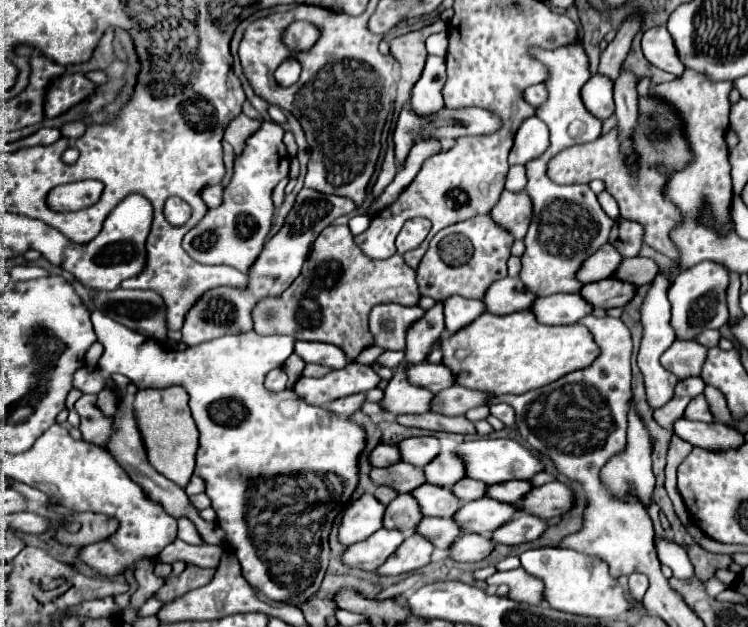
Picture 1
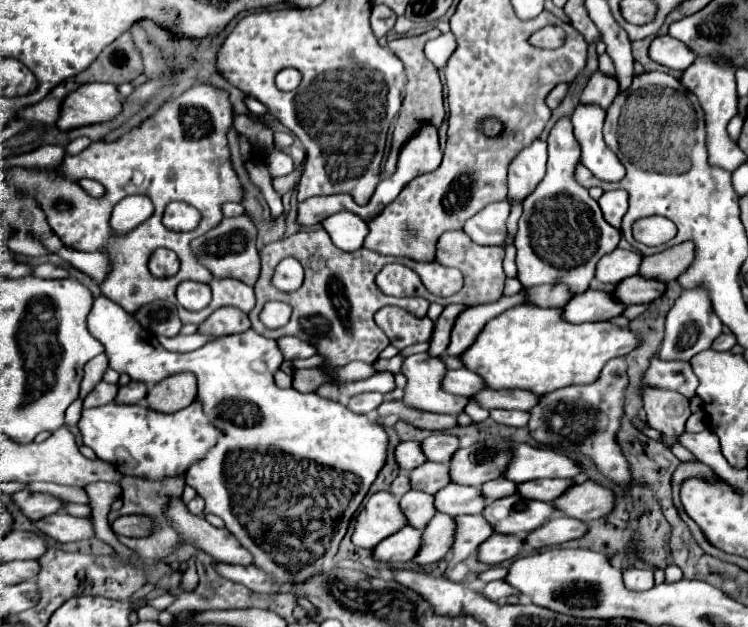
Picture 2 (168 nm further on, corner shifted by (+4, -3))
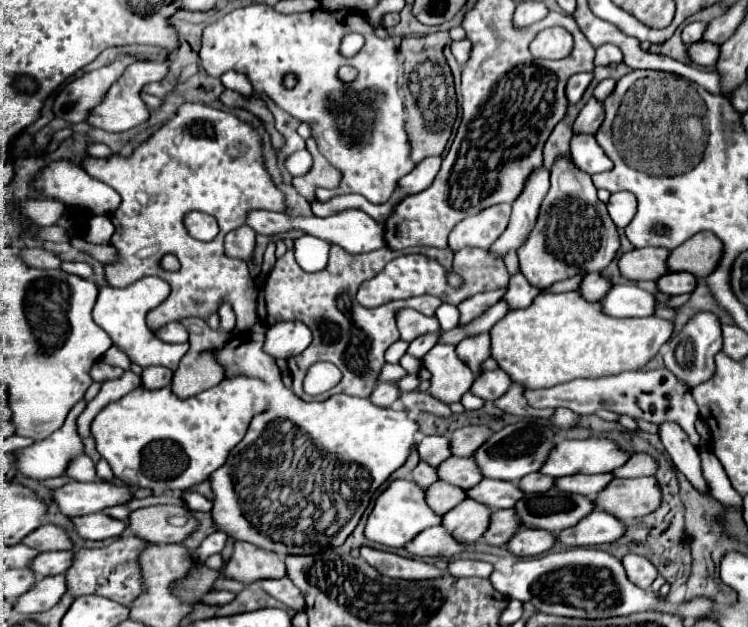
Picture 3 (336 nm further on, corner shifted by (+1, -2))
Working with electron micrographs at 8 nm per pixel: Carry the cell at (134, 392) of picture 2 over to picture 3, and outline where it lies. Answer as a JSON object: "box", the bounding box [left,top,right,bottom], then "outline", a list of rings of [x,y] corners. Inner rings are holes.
{"box":[141,367,173,389],"outline":[[[151,367],[151,369],[143,369],[141,385],[143,385],[145,389],[161,389],[161,387],[167,387],[167,385],[171,383],[169,373],[173,373],[173,371],[167,371],[165,367]]]}

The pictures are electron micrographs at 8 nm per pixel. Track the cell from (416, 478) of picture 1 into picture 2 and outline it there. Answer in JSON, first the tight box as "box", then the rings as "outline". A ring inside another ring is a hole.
{"box":[410,462,452,494],"outline":[[[426,462],[420,468],[414,468],[410,472],[410,482],[414,490],[434,494],[440,488],[448,486],[452,480],[448,476],[448,464],[436,464],[436,462]]]}

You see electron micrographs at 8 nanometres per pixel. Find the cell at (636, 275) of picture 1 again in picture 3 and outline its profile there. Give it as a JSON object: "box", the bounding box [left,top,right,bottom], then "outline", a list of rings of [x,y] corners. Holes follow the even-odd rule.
{"box":[667,233,721,279],"outline":[[[697,233],[667,257],[669,271],[687,271],[697,279],[707,277],[719,261],[721,243],[713,233]]]}

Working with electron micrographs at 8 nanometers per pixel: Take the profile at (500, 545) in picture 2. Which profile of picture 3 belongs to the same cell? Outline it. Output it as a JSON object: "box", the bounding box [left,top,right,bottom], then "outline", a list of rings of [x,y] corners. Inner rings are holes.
{"box":[507,527,555,557],"outline":[[[521,527],[519,531],[515,531],[515,535],[507,541],[507,551],[517,555],[517,557],[529,557],[529,555],[521,555],[521,553],[543,553],[547,549],[551,549],[555,545],[555,535],[541,531],[541,529],[527,529]]]}

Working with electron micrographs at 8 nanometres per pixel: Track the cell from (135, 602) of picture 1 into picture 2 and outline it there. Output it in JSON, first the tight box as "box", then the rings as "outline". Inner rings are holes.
{"box":[84,482,128,554],"outline":[[[92,482],[88,484],[88,488],[84,488],[86,494],[90,496],[90,508],[92,508],[92,522],[96,526],[96,538],[104,540],[106,544],[110,544],[114,550],[118,550],[120,554],[128,554],[128,548],[120,546],[116,534],[106,526],[106,516],[110,512],[110,506],[114,500],[118,500],[122,496],[122,488],[114,482]]]}

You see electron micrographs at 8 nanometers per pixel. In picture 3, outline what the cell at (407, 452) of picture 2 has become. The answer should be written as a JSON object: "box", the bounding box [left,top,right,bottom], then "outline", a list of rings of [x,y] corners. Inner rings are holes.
{"box":[417,437,451,467],"outline":[[[423,437],[423,441],[417,445],[419,459],[429,463],[431,467],[437,467],[441,461],[451,457],[449,451],[449,439],[447,437]]]}

